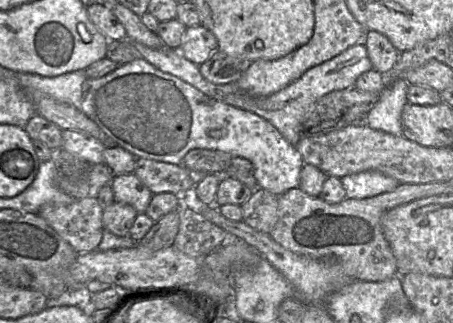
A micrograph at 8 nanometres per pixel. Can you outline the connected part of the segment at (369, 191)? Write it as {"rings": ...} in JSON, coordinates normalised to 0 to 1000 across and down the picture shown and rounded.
{"rings":[[[804,529],[753,551],[764,613],[819,613],[870,588],[883,567],[834,529]]]}

